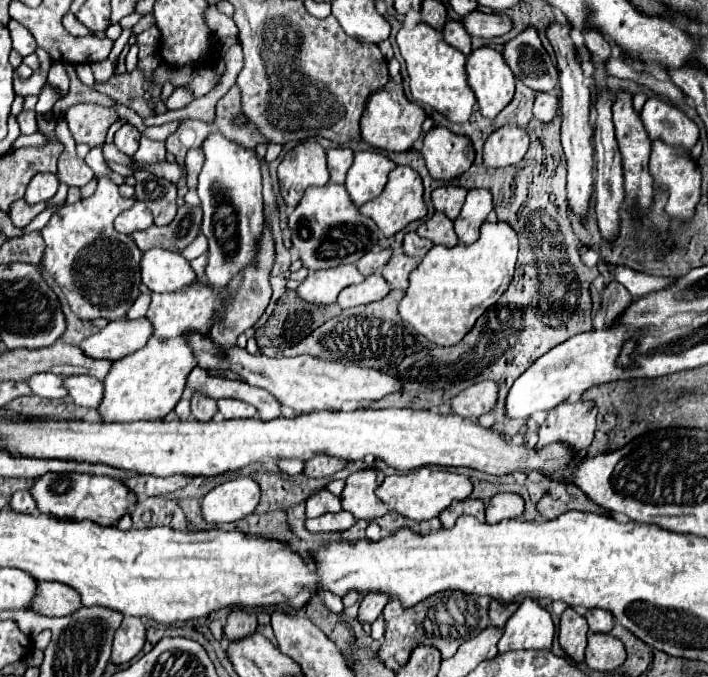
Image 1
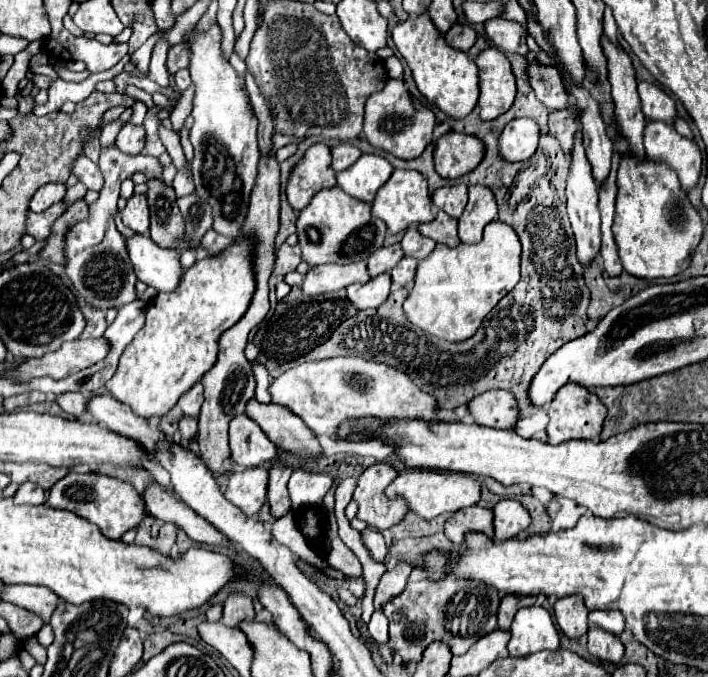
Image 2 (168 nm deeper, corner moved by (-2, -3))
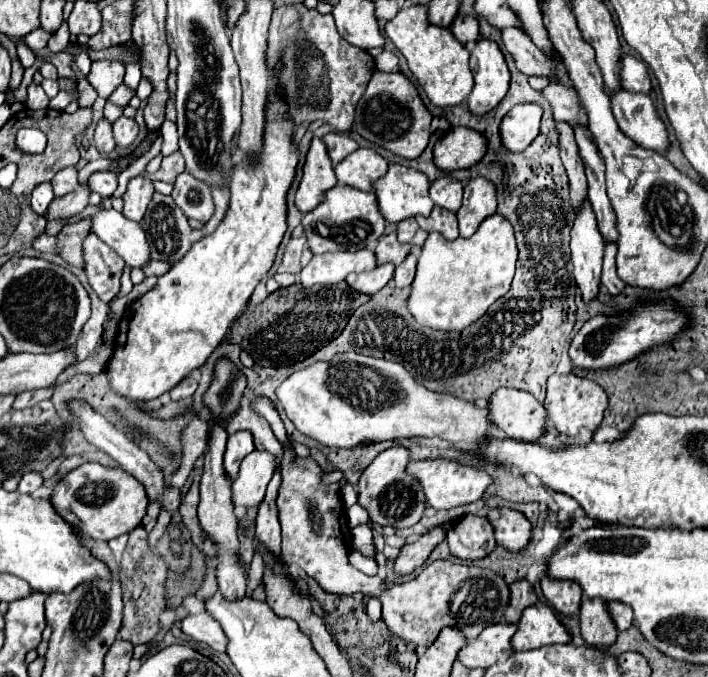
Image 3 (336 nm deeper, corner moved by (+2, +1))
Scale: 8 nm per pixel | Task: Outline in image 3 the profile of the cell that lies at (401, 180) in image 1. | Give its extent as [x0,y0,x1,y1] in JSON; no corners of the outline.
[375,164,433,224]

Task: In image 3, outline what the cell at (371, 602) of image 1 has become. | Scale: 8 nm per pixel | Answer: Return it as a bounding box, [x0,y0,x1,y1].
[395,528,443,576]

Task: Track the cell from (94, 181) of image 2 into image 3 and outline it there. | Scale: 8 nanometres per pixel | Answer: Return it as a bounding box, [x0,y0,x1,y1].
[89,170,117,198]

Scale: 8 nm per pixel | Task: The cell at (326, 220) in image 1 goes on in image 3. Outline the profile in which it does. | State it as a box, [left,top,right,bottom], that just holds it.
[303,184,385,254]

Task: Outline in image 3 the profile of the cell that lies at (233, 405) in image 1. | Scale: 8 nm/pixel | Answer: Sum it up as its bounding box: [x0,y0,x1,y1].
[225,432,255,478]

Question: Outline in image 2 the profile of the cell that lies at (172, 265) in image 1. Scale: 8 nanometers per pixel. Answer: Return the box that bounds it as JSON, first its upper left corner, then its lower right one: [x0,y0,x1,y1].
[125,234,183,292]

